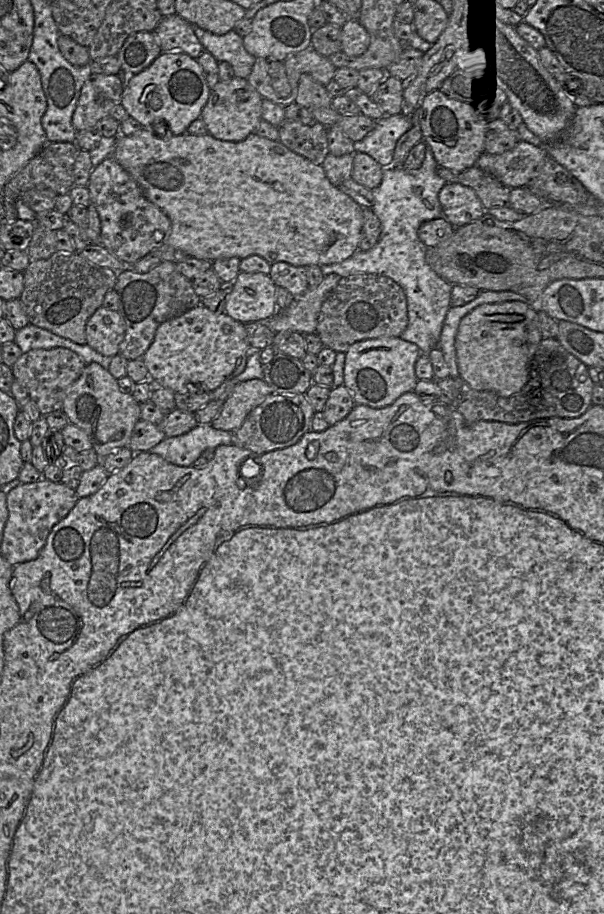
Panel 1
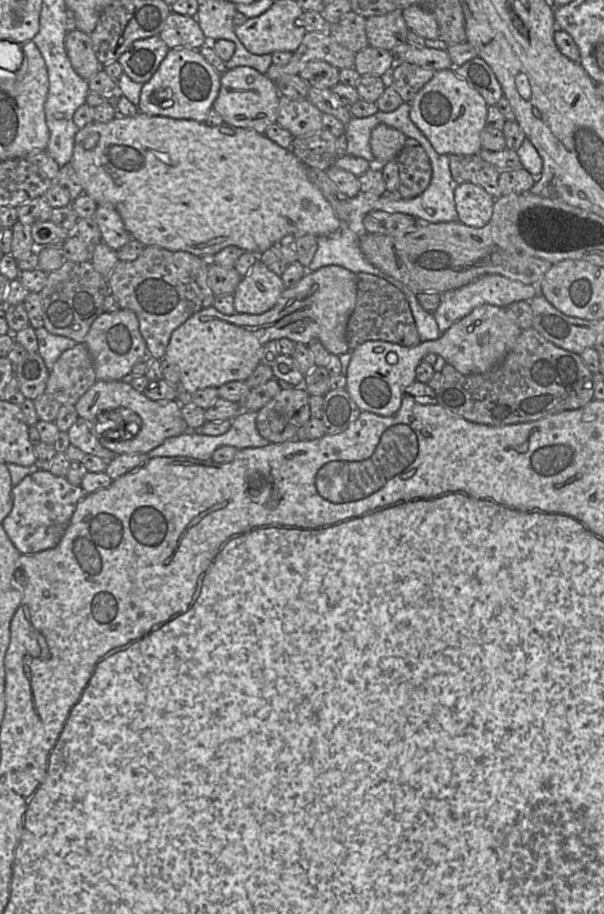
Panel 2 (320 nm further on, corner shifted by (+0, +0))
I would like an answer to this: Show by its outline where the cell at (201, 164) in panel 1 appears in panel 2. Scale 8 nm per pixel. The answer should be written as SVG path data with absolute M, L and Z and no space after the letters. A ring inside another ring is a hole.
M138 113L134 117L118 115L107 123L91 122L80 128L75 136L73 156L70 161L84 188L84 192L97 204L111 204L121 216L131 237L146 246L158 246L171 251L186 251L196 256L215 255L227 246L236 246L245 252L261 255L286 235L296 237L312 234L316 237L328 236L341 227L340 220L323 196L306 175L306 166L295 156L291 149L285 149L266 135L251 128L235 127L223 122L218 126L208 126L192 119L176 119L164 116L148 116Z

